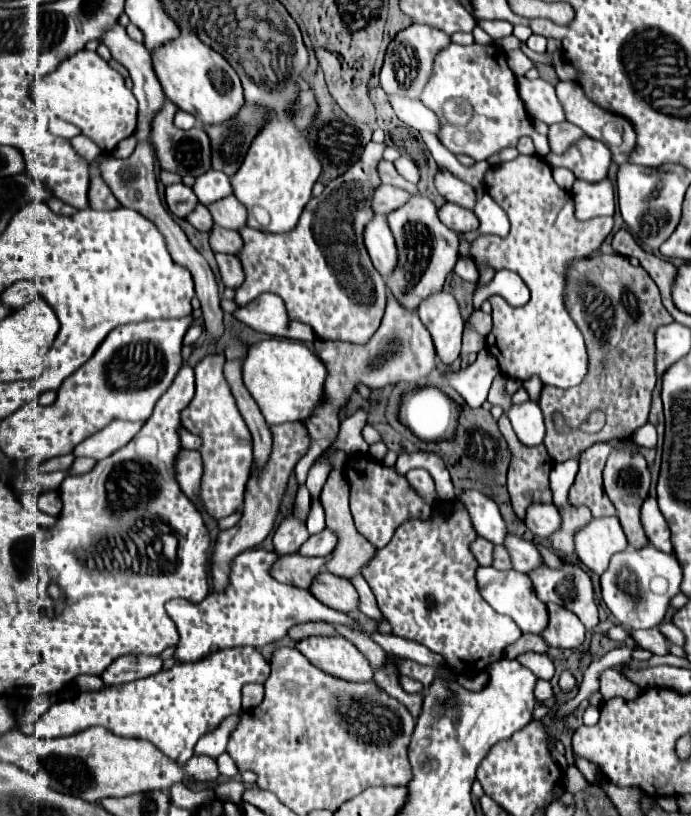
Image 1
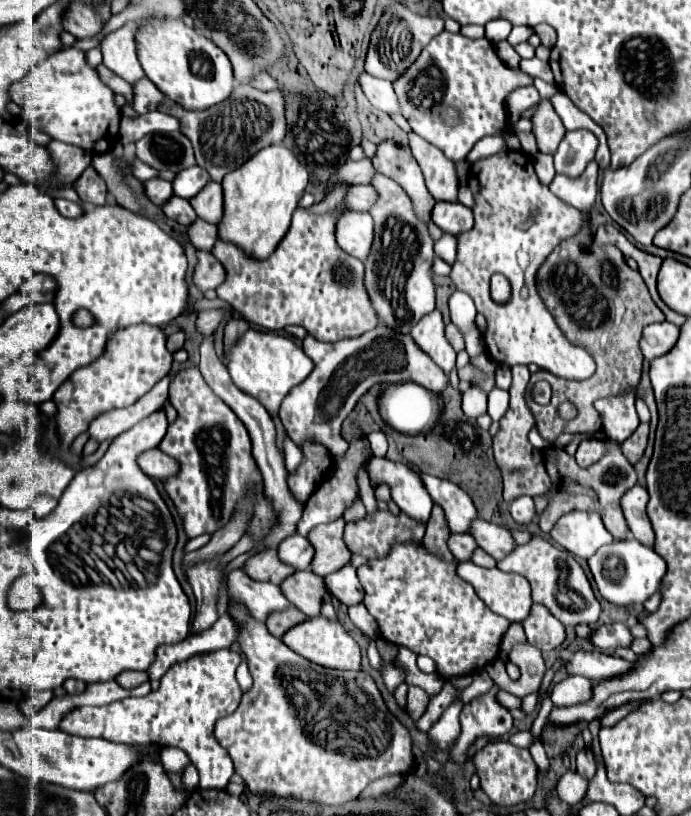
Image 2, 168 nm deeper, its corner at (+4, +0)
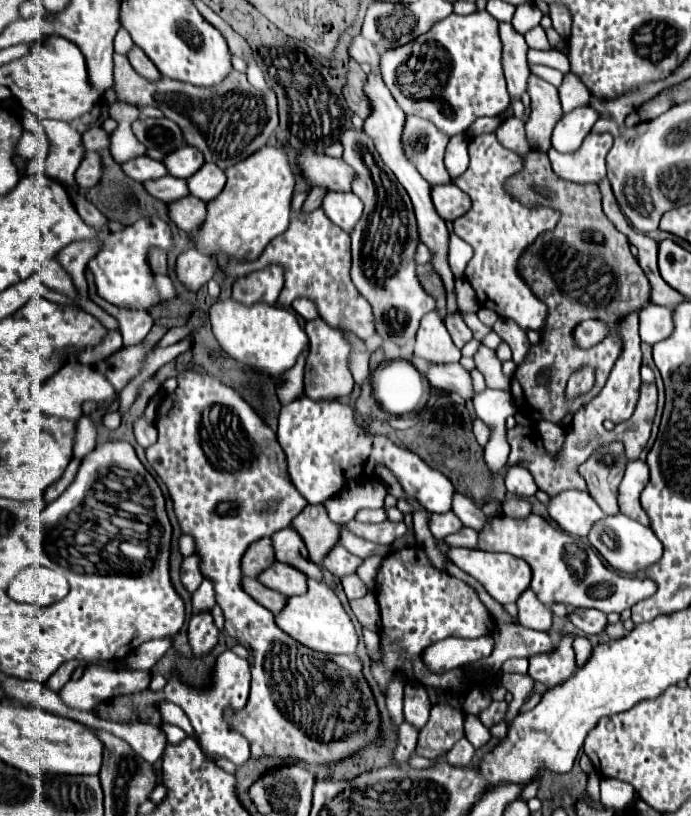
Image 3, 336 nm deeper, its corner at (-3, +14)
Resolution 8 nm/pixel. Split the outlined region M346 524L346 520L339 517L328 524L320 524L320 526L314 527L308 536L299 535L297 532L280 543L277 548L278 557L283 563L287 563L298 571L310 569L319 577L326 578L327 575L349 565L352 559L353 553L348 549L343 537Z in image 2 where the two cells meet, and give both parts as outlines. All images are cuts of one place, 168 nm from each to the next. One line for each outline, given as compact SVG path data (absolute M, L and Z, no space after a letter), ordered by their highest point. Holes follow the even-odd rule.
M339 517L328 524L314 527L308 534L307 538L315 550L310 570L319 577L326 578L350 564L353 553L343 537L346 524L346 520Z
M297 532L280 543L277 553L283 563L302 571L311 568L315 550L307 536L299 535Z

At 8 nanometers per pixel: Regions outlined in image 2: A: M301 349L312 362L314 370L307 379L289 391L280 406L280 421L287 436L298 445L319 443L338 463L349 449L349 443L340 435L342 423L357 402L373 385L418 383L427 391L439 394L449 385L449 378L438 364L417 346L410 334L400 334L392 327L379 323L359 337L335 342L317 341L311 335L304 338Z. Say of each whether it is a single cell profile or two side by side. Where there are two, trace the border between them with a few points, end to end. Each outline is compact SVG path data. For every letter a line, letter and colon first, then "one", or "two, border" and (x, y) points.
A: one

